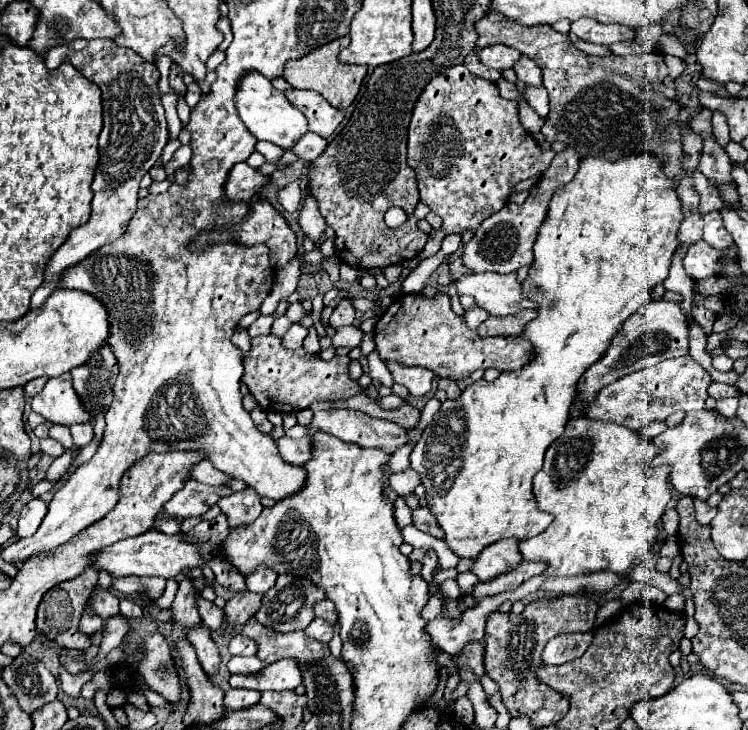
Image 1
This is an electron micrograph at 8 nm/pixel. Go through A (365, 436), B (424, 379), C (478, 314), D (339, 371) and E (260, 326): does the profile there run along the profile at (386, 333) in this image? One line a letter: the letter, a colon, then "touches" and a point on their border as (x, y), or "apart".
A: apart
B: touches (412, 366)
C: touches (467, 325)
D: apart
E: apart

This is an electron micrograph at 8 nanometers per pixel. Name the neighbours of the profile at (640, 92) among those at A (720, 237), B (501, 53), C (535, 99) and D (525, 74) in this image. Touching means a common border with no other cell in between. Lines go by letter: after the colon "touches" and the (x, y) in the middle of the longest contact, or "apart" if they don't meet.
A: touches (711, 211)
B: touches (502, 44)
C: touches (548, 100)
D: touches (535, 64)

